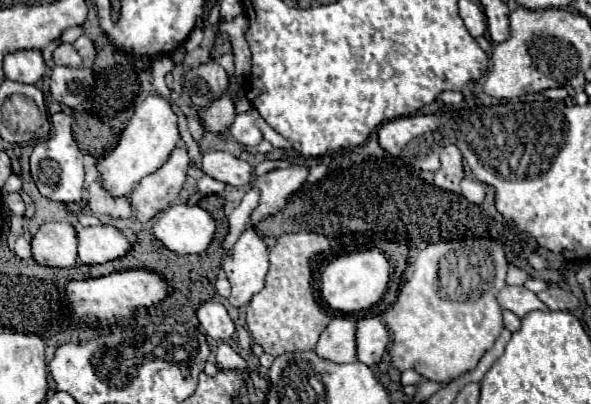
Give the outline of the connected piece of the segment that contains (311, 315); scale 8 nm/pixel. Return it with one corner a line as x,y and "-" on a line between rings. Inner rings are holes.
289,233
277,239
277,245
269,253
269,273
267,283
261,293
257,293
247,305
247,327
253,339
265,349
265,353
279,357
283,353
311,351
323,333
323,327
331,317
317,305
311,293
311,259
323,251
329,251
331,243
325,235
317,233

